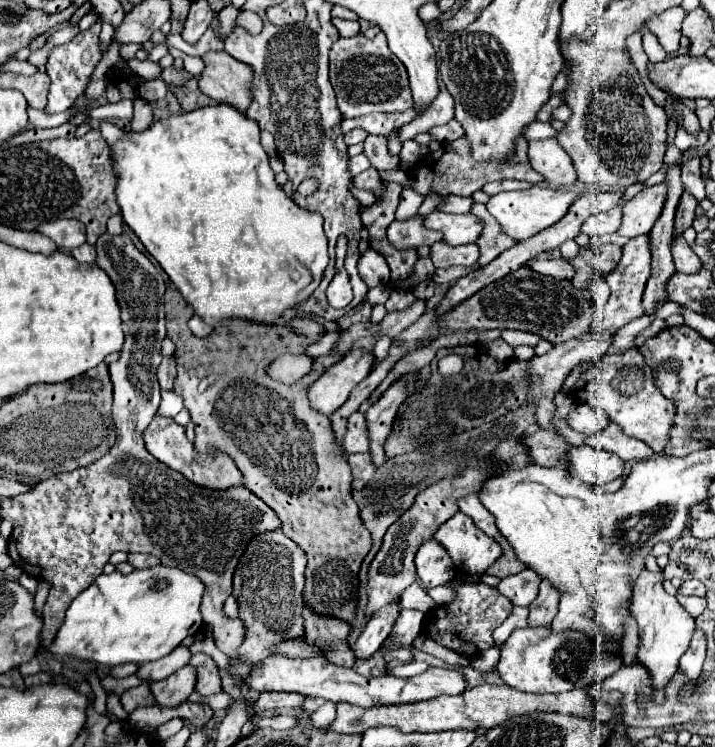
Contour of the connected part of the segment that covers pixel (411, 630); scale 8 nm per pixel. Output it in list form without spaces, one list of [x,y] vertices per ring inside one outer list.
[[[401,609],[399,619],[395,621],[395,627],[391,629],[391,635],[387,635],[385,639],[385,647],[393,649],[393,647],[411,647],[413,641],[421,635],[423,627],[423,613],[415,611],[415,609]]]

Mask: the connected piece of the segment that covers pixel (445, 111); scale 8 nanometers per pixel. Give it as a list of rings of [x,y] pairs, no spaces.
[[[441,91],[429,111],[425,111],[423,115],[419,115],[417,119],[413,119],[411,123],[407,123],[407,125],[403,125],[403,127],[399,129],[399,133],[401,133],[399,137],[401,137],[401,141],[407,141],[407,139],[415,137],[417,133],[429,131],[429,129],[435,127],[435,125],[445,125],[445,123],[449,123],[449,121],[453,119],[453,115],[455,115],[453,97],[451,97],[447,91]]]

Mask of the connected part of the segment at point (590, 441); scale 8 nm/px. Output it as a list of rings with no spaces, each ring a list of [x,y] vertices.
[[[609,423],[603,431],[587,437],[585,445],[611,451],[611,453],[619,455],[623,461],[643,461],[643,459],[651,459],[655,455],[651,451],[651,447],[645,445],[643,441],[623,435],[615,423]]]

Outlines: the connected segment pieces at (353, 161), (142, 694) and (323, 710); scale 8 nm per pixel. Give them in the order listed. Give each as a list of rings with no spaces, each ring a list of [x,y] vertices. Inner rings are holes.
[[[361,153],[361,155],[355,155],[355,157],[351,157],[349,159],[349,169],[351,169],[351,175],[355,177],[355,175],[359,175],[361,171],[365,171],[365,169],[369,169],[371,167],[371,163],[369,163],[369,159]]]
[[[141,683],[139,687],[133,687],[133,689],[127,689],[123,695],[121,695],[121,705],[127,713],[133,713],[137,707],[151,707],[155,705],[153,701],[153,695],[149,691],[149,685],[147,683]]]
[[[327,701],[327,703],[321,705],[317,711],[313,711],[313,713],[311,713],[311,723],[315,725],[315,729],[319,729],[319,731],[327,729],[327,725],[335,719],[335,717],[333,717],[333,711],[335,711],[335,707],[333,707],[331,701]]]

